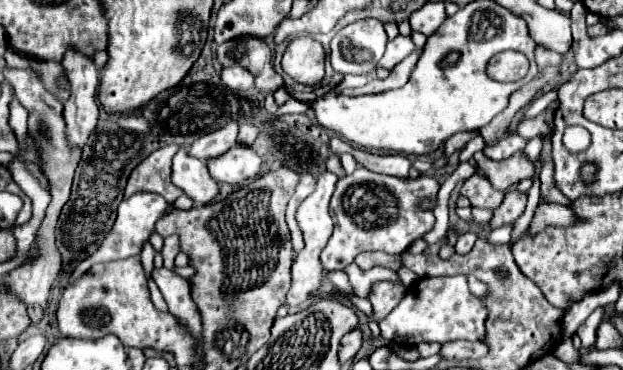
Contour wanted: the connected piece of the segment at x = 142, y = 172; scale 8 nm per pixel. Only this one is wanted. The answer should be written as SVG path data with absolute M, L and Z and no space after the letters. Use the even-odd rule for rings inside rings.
M168 145L150 153L134 169L134 173L130 173L124 189L124 197L130 197L132 193L138 193L138 191L148 191L148 193L158 193L166 201L174 203L182 195L182 191L174 187L170 181L170 165L178 149L180 149L178 145Z

